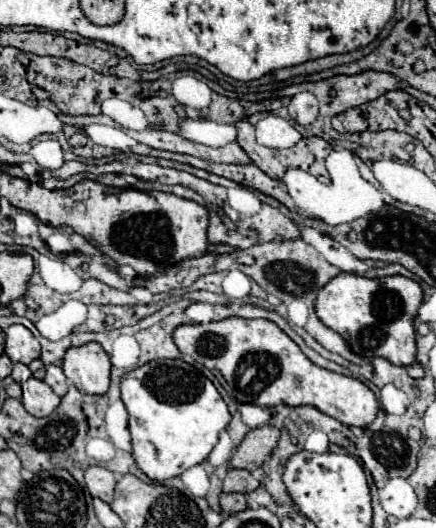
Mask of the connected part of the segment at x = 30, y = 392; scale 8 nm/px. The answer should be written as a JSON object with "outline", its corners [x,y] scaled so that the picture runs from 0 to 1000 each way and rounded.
{"outline":[[[67,716],[48,731],[53,731],[48,761],[53,761],[53,769],[67,784],[76,784],[85,792],[99,792],[99,788],[112,788],[135,769],[140,754],[99,720]]]}

